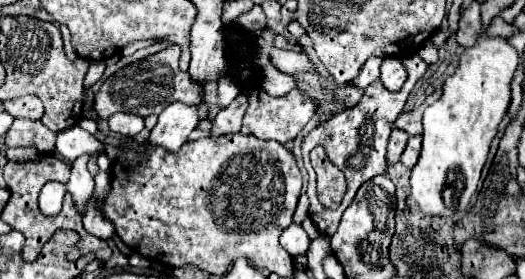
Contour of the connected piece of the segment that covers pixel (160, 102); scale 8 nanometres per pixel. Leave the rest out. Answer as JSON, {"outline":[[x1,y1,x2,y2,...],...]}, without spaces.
{"outline":[[173,45,169,49,163,49,147,59,135,61,109,79,103,81,99,93,95,95,95,111,103,121,107,121,113,113,133,113,139,117,159,115,167,105,175,101,183,101,187,105,199,105,203,101,205,89,203,85,197,85,189,73,183,73,177,65,179,61,179,47]]}

